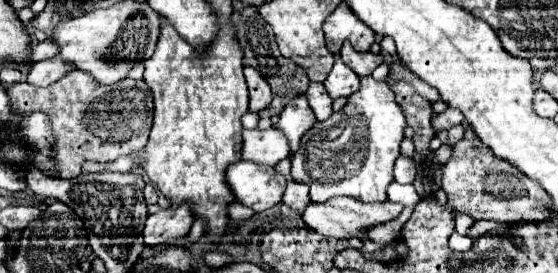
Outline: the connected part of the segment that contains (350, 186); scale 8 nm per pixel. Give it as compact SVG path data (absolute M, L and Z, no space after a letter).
M362 77L360 81L362 81L360 91L348 97L344 109L332 113L326 121L314 123L314 127L302 135L300 149L294 155L290 155L292 181L306 183L310 187L312 203L324 203L326 199L340 195L354 197L362 203L386 201L386 187L394 181L392 169L394 161L400 155L400 143L404 139L404 127L406 127L402 107L396 103L394 91L388 87L386 81L374 81L372 77Z

